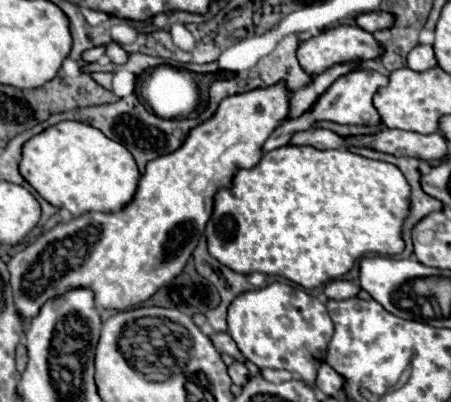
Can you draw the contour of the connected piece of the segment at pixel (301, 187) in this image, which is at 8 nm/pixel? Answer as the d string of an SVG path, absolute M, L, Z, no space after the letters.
M288 144L266 152L254 168L238 170L232 184L216 192L214 212L206 224L208 252L240 274L274 274L308 290L318 288L344 276L366 254L396 256L404 250L400 232L408 216L408 196L410 186L394 164L368 160L346 148L318 150Z

